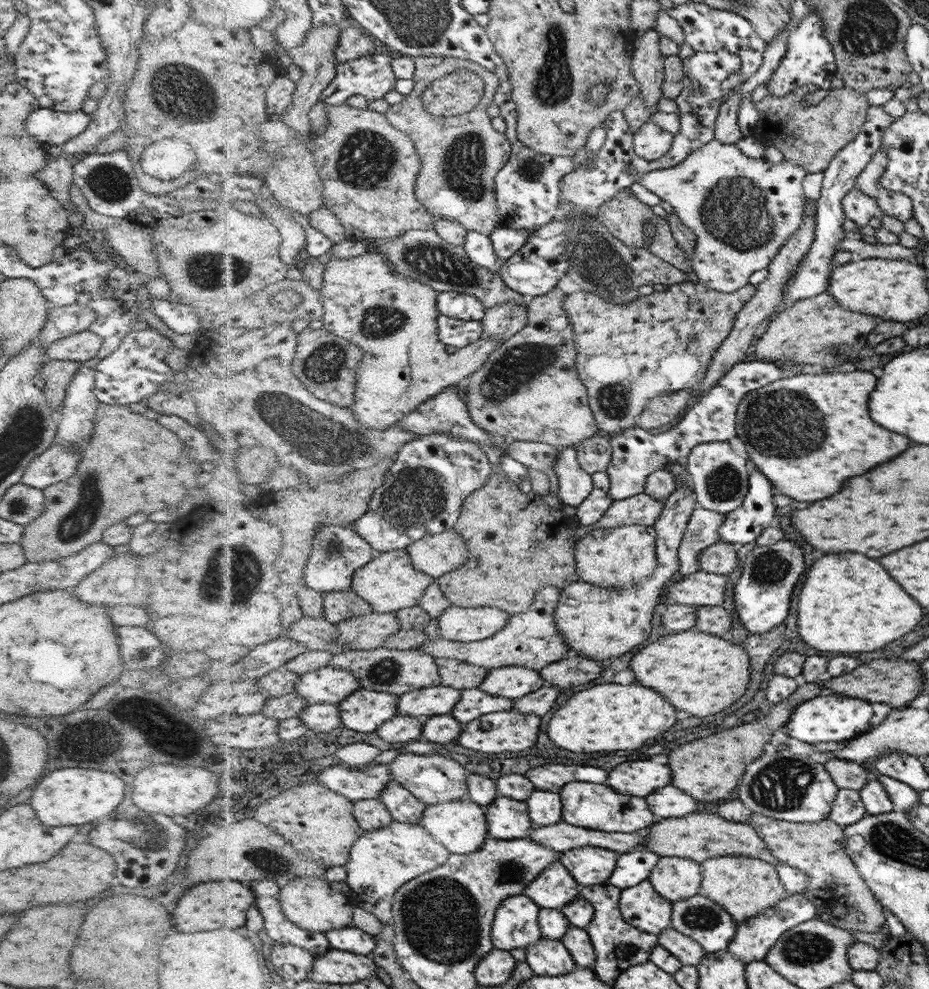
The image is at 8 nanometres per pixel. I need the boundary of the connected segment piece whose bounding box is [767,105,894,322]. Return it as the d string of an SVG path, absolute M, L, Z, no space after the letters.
M872 105L868 110L866 122L864 122L864 126L862 126L862 130L856 136L856 139L844 146L830 161L828 168L822 172L823 186L821 187L820 198L816 202L814 243L812 243L808 255L801 260L789 280L789 285L785 290L785 298L783 298L784 304L769 316L767 322L773 319L782 308L786 308L796 301L801 301L803 298L826 292L831 270L834 268L830 261L832 256L838 252L838 244L848 236L842 233L842 224L844 224L845 219L842 199L855 188L856 178L862 174L870 159L880 150L882 139L884 139L884 131L890 129L892 122L894 122L894 117L884 113L884 106L876 107Z

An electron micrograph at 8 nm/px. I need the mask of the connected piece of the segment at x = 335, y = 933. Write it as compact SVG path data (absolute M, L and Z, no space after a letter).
M347 926L346 928L335 928L327 932L334 949L346 950L354 954L372 956L377 949L376 937L360 928Z

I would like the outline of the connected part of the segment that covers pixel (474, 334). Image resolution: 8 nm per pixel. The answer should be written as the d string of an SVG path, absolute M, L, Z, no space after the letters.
M441 314L439 325L441 326L441 341L446 345L452 345L460 349L476 342L484 332L484 325L480 320L464 321L462 323L459 318L452 318L445 314Z

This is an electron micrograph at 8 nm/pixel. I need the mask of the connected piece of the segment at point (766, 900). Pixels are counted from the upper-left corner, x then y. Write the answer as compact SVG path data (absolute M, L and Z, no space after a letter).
M718 856L701 863L702 882L699 895L720 903L739 923L763 910L776 906L790 894L776 873L776 866L749 856Z

